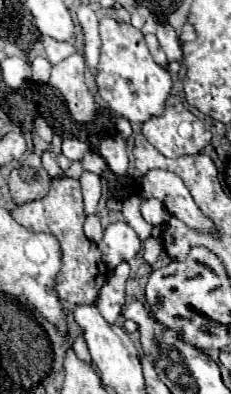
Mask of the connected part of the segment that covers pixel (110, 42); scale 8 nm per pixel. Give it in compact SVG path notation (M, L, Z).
M104 17L100 19L100 37L102 37L102 53L94 77L98 95L108 103L112 111L126 117L128 121L144 123L150 117L162 115L164 103L172 89L172 79L166 69L154 63L140 29L132 27L130 23Z

